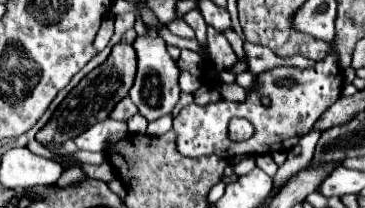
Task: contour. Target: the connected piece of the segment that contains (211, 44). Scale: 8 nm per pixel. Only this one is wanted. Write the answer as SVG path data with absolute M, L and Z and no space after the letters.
M208 27L208 53L210 53L210 61L218 69L228 69L238 61L236 53L232 51L226 37L212 27Z

